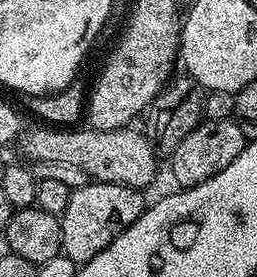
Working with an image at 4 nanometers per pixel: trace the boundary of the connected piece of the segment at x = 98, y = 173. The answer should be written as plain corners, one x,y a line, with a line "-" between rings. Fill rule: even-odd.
89,126
38,127
42,128
23,131
20,137
22,152
27,156
27,161
68,162
84,170
91,181
139,190
146,190
158,172
160,160
154,145
150,143
150,137
145,131
137,132
137,127
127,126
116,130
96,130

